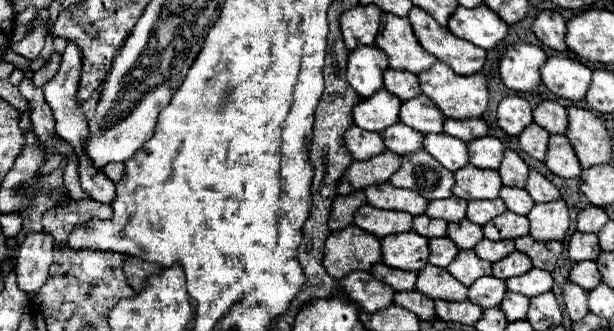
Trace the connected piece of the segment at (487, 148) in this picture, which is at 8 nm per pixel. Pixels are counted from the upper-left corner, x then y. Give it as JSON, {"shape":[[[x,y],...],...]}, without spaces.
{"shape":[[[483,136],[483,138],[471,140],[467,144],[469,164],[473,164],[475,168],[493,168],[493,170],[497,170],[499,160],[503,158],[503,150],[505,150],[505,146],[495,136]]]}

